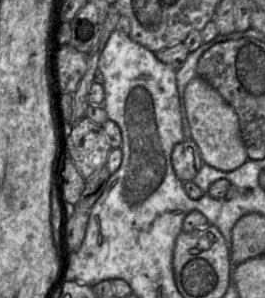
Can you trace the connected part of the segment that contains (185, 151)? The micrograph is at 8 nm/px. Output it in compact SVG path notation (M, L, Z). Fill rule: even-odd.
M185 139L174 146L171 161L176 176L183 183L193 181L204 163L192 139Z

